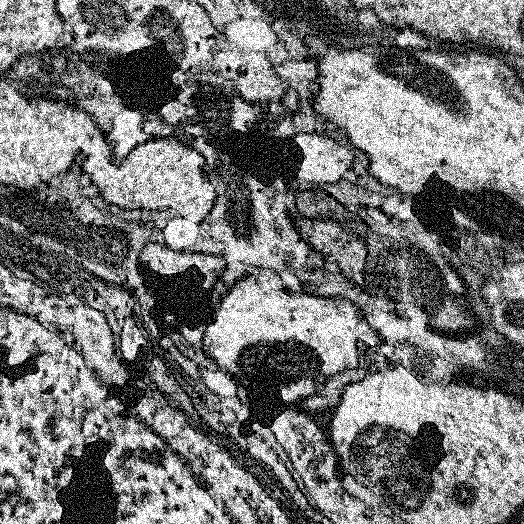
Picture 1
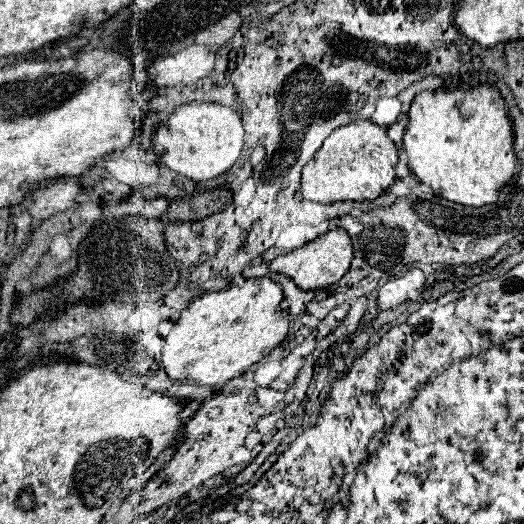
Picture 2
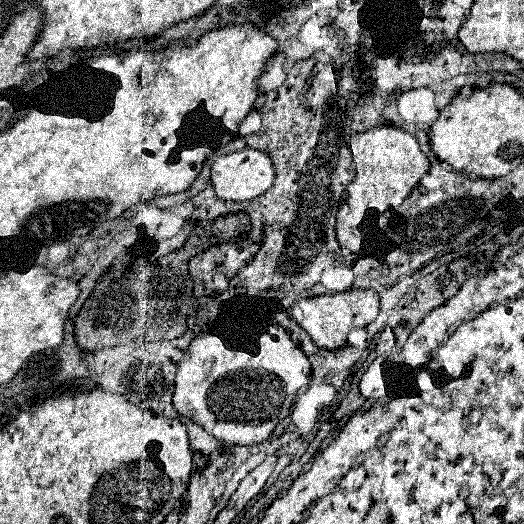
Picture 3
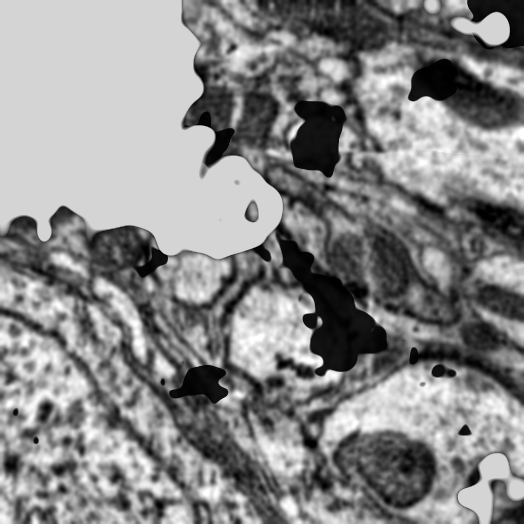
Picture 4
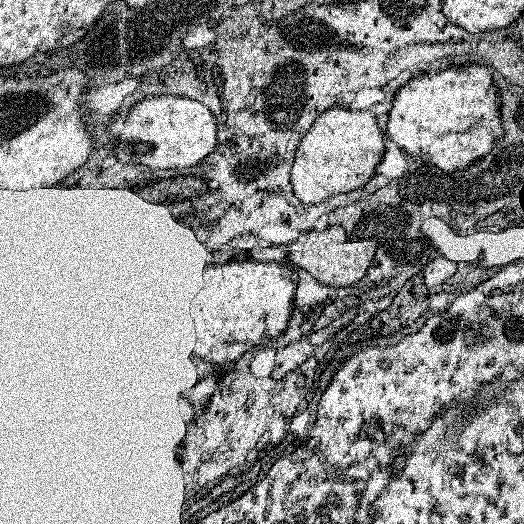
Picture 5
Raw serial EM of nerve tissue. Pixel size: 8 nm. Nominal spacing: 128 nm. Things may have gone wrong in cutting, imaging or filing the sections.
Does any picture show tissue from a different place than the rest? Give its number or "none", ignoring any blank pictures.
none

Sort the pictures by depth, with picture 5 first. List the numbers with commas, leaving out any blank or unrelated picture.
5, 2, 4, 1, 3

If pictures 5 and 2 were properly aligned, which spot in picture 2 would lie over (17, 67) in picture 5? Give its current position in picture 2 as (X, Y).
(26, 57)

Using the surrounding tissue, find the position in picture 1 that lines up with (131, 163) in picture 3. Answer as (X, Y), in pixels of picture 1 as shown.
(409, 151)

